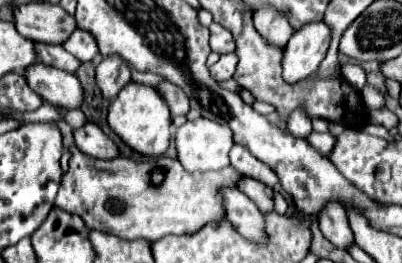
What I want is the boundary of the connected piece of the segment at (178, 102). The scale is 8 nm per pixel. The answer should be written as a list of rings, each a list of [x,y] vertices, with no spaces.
[[[162,81],[162,83],[156,85],[156,91],[158,91],[160,95],[164,95],[164,101],[166,101],[172,117],[176,117],[176,115],[186,115],[186,113],[190,111],[188,97],[184,95],[184,91],[182,91],[180,87]]]

